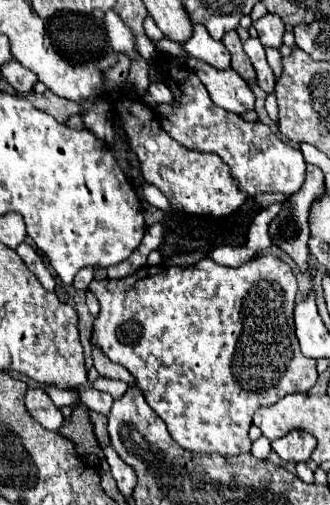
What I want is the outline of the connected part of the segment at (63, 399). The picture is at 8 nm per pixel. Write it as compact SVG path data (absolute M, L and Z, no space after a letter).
M46 387L46 393L50 395L50 399L54 401L56 407L64 407L64 405L74 407L80 401L78 391L62 391L62 389L56 389L56 387Z

